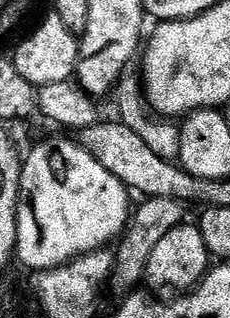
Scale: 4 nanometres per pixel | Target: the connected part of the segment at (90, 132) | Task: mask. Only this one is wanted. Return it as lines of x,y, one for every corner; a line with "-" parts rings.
121,121
84,127
80,132
80,143
90,155
100,160
100,164
104,164
111,172
118,175
131,191
136,192
140,186
142,189
137,192
139,195
143,195
145,190
158,190
158,194
166,194
166,190
174,190
174,194
182,194
179,203
198,204
198,186
194,186
195,182
190,182
190,176
186,178
188,172
183,170
178,174
182,169
180,165
161,159

